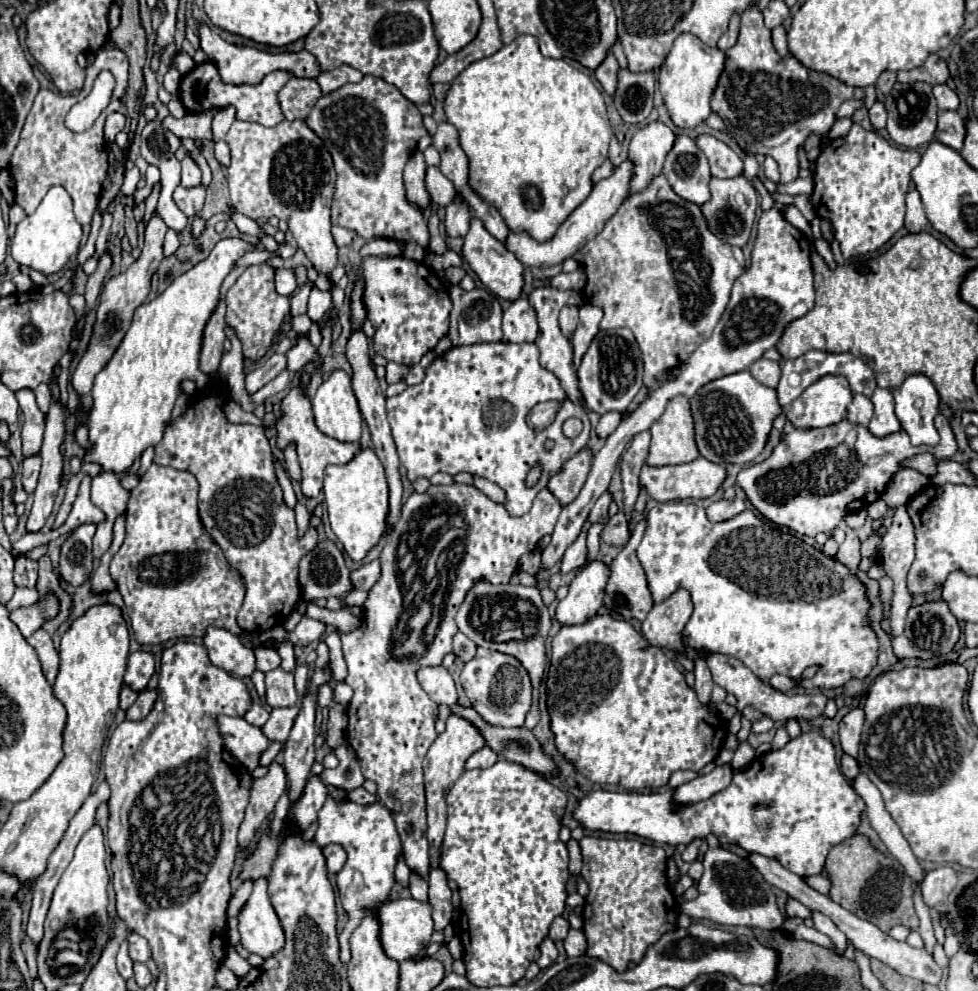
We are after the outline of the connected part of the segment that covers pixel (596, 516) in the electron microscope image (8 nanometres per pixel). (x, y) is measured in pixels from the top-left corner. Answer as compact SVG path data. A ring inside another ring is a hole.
M605 492L605 494L595 502L595 506L593 506L591 514L589 514L589 520L591 520L591 522L601 522L601 524L605 524L605 522L609 520L609 514L607 514L609 504L611 504L611 494Z

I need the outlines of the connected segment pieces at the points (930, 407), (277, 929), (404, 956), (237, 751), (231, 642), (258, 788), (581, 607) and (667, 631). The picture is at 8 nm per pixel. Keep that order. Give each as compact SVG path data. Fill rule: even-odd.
M913 374L891 394L895 400L895 416L899 418L901 428L909 434L911 444L935 446L939 434L933 420L939 412L939 394L933 382L923 374ZM917 400L921 400L919 408L915 406Z
M267 880L255 882L253 894L237 916L241 946L261 958L273 956L283 948L283 928L267 896Z
M415 898L391 900L391 902L383 904L377 912L377 920L379 920L379 940L383 946L383 952L397 962L409 960L413 956L417 956L421 950L425 950L429 944L429 938L433 934L431 904L423 904Z
M219 716L215 718L219 726L219 734L223 738L225 750L233 758L237 758L249 772L253 772L259 764L259 756L265 752L269 746L269 738L243 718L233 718L233 716Z
M207 626L203 634L203 646L207 648L207 656L213 666L233 672L239 678L249 678L253 674L255 654L251 648L243 646L235 634L223 628Z
M271 762L269 770L263 778L253 778L249 806L245 812L245 820L239 828L239 846L241 848L245 848L251 842L255 830L273 812L279 796L285 792L285 784L287 784L285 770L277 762Z
M591 562L569 584L569 594L557 604L555 620L561 626L577 626L591 620L603 602L603 588L609 578L609 566Z
M677 590L665 602L655 604L645 622L641 622L641 636L645 638L647 646L687 654L681 642L681 630L691 618L691 612L693 604L687 590Z

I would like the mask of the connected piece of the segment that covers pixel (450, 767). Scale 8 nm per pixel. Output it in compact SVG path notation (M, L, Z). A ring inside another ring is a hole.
M451 714L445 722L445 732L439 734L435 738L435 742L431 744L425 762L423 762L423 772L425 772L425 797L426 797L426 811L427 811L427 828L425 836L429 840L431 846L431 866L435 868L439 864L439 852L441 852L441 844L443 844L443 834L445 834L445 824L447 824L447 792L449 788L457 782L457 778L461 776L463 768L465 768L465 760L481 750L485 746L485 738L483 734L477 730L477 726L473 726L471 722L467 722L461 716Z

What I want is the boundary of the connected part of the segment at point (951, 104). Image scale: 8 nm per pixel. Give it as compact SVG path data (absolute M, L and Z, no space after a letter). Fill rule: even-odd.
M947 84L933 86L933 94L935 94L935 98L937 98L939 110L957 110L959 98L957 98L957 94L955 94Z

